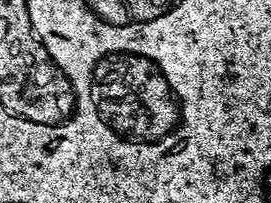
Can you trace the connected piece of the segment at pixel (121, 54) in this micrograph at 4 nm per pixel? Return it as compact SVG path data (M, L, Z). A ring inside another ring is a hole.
M117 48L109 54L102 54L87 71L84 84L96 104L103 129L115 132L126 142L162 142L184 125L182 101L173 79L167 80L162 65L143 51Z

